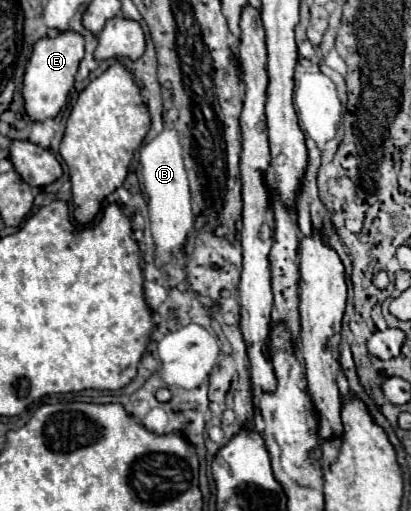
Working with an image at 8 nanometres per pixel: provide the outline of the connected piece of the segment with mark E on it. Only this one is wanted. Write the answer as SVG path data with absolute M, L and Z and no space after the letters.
M63 31L55 37L43 37L35 43L23 79L25 111L31 119L43 121L47 117L55 117L61 111L61 107L67 103L67 95L73 87L79 61L83 59L83 45L85 39L75 31Z

